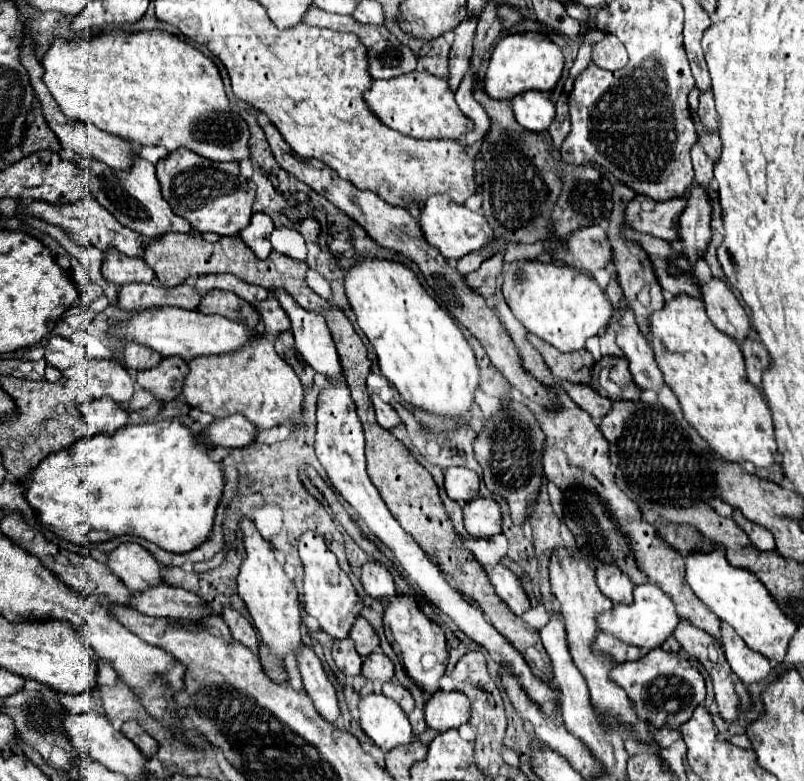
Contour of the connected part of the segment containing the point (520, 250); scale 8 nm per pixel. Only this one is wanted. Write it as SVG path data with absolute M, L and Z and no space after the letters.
M542 241L532 244L510 242L506 247L506 261L514 259L536 259L544 251Z

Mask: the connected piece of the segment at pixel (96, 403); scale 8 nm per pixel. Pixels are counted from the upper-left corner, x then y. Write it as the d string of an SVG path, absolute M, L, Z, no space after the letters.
M110 397L84 401L80 405L80 413L96 433L104 435L112 435L116 429L128 423L128 411Z

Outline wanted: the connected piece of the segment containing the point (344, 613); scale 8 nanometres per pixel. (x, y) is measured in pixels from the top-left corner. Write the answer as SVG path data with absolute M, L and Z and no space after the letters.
M302 533L298 539L298 553L304 567L304 611L310 617L316 617L320 621L320 627L330 637L348 637L350 627L354 625L356 617L360 615L360 609L364 607L364 599L356 593L350 577L338 567L336 555L328 549L328 545L318 533Z

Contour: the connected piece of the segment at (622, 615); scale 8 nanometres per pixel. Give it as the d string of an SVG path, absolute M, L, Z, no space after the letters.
M652 583L638 585L634 589L634 601L630 605L622 605L622 603L614 605L610 611L600 613L596 619L598 619L600 631L610 633L610 635L618 637L624 643L636 645L642 651L650 651L650 649L658 647L666 637L670 637L674 633L674 629L680 621L672 599L664 591L654 587Z

